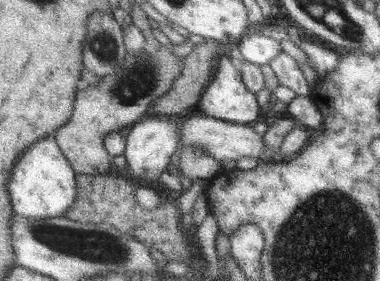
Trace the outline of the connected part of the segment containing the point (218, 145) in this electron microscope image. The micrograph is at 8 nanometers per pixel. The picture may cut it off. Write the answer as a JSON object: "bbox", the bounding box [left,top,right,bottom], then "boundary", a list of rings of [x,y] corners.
{"bbox":[181,116,267,162],"boundary":[[[193,116],[187,118],[181,123],[181,152],[185,146],[196,146],[197,148],[206,148],[209,154],[217,157],[219,162],[237,161],[245,156],[251,156],[260,159],[264,154],[264,148],[267,147],[264,137],[255,130],[253,125],[243,125],[229,123],[229,121],[220,120],[211,116]]]}

